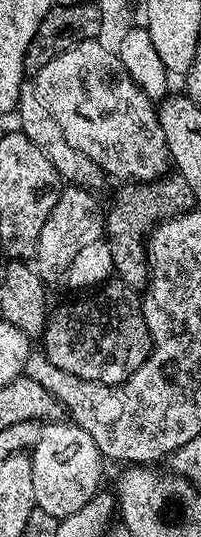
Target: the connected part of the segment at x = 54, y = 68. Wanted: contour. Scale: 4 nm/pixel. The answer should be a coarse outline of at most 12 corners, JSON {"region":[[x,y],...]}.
{"region":[[98,39],[32,83],[68,144],[107,177],[172,161],[155,101]]}

